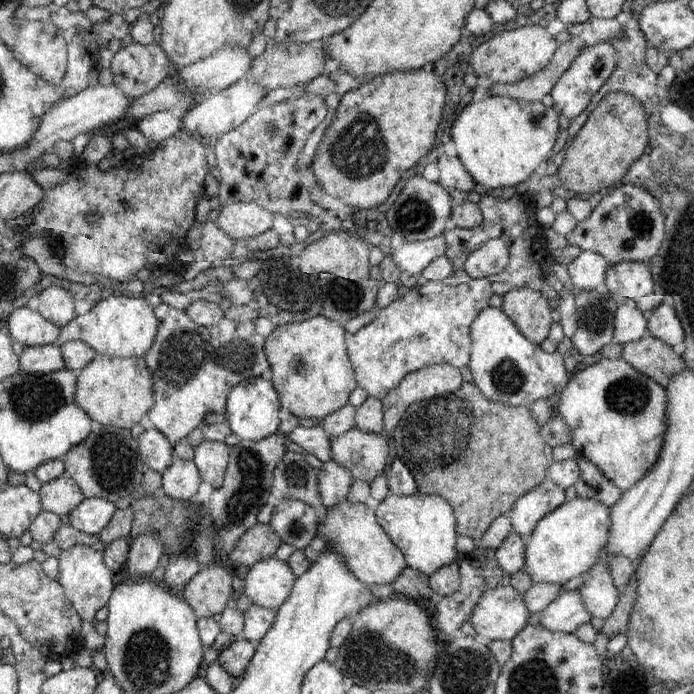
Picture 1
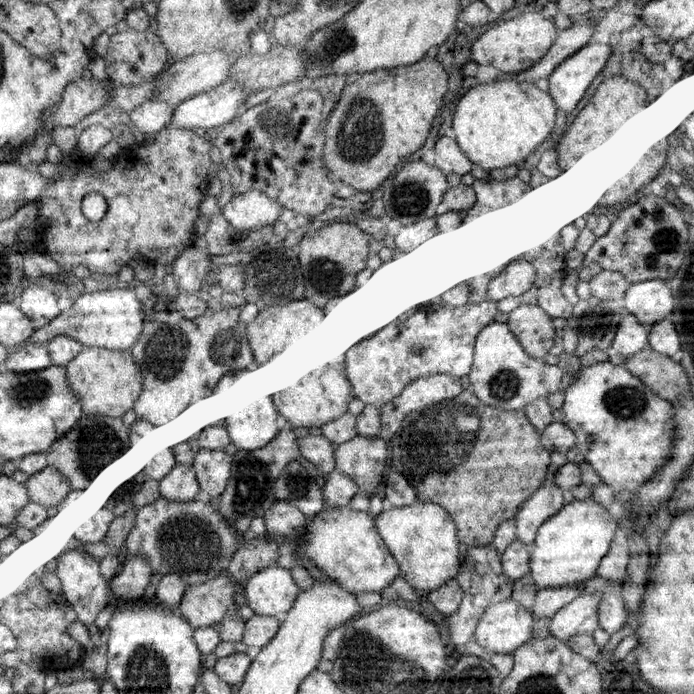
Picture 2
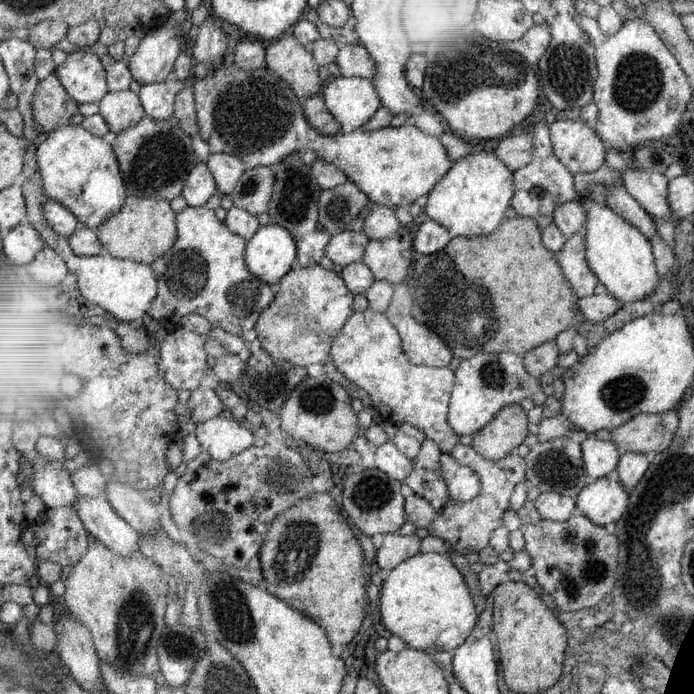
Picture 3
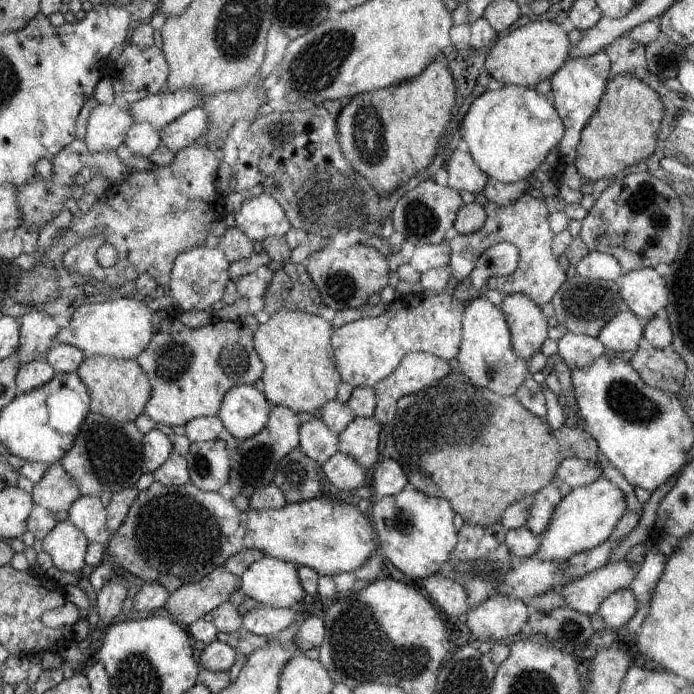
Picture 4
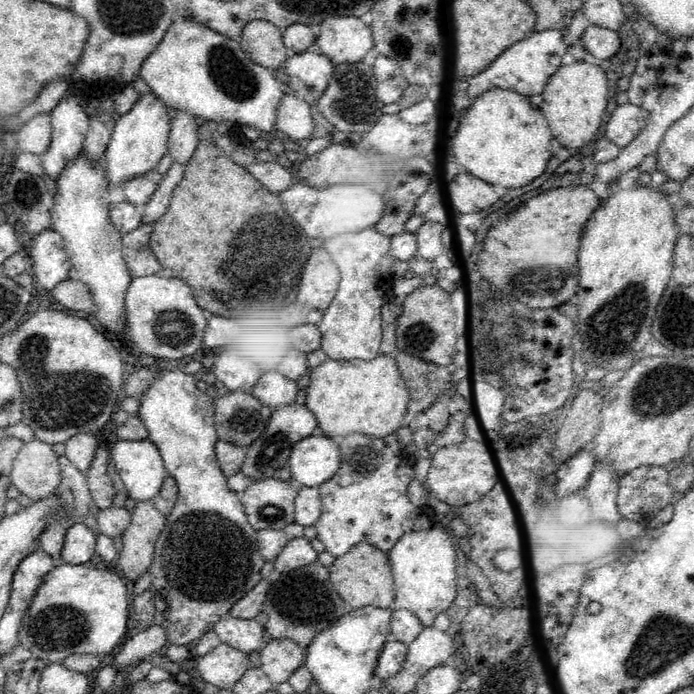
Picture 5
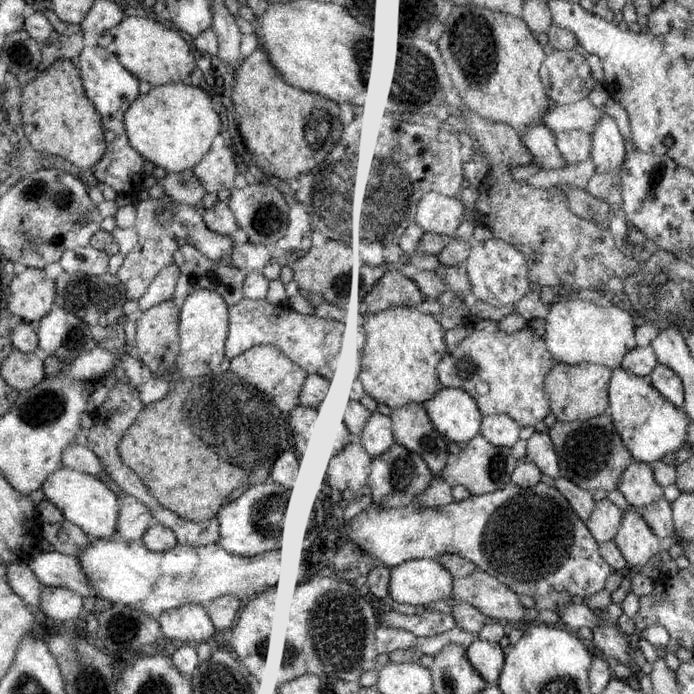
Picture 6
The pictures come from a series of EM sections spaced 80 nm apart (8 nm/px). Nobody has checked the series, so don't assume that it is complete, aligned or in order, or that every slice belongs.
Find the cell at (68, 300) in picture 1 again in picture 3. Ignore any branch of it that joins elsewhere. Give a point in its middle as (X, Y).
(49, 268)

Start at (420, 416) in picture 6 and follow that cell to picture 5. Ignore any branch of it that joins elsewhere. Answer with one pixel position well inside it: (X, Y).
(287, 423)

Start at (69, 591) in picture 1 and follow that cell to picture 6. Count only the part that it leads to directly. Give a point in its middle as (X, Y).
(633, 539)

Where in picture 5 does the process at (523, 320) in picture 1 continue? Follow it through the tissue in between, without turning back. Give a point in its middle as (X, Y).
(338, 162)

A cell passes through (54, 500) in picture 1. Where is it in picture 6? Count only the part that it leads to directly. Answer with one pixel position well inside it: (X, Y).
(637, 486)

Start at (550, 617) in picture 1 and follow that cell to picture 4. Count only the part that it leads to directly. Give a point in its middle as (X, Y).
(586, 594)

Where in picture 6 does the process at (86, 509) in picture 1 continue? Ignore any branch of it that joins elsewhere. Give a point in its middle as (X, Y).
(602, 523)

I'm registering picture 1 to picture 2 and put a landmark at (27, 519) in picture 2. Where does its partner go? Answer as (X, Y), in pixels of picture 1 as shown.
(42, 529)

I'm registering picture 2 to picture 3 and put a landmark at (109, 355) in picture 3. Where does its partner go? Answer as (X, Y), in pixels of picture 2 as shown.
(121, 249)

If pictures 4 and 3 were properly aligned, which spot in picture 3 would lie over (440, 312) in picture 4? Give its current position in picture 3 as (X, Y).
(422, 412)

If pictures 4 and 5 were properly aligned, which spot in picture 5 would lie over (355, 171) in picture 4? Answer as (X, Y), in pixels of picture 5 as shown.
(503, 301)

